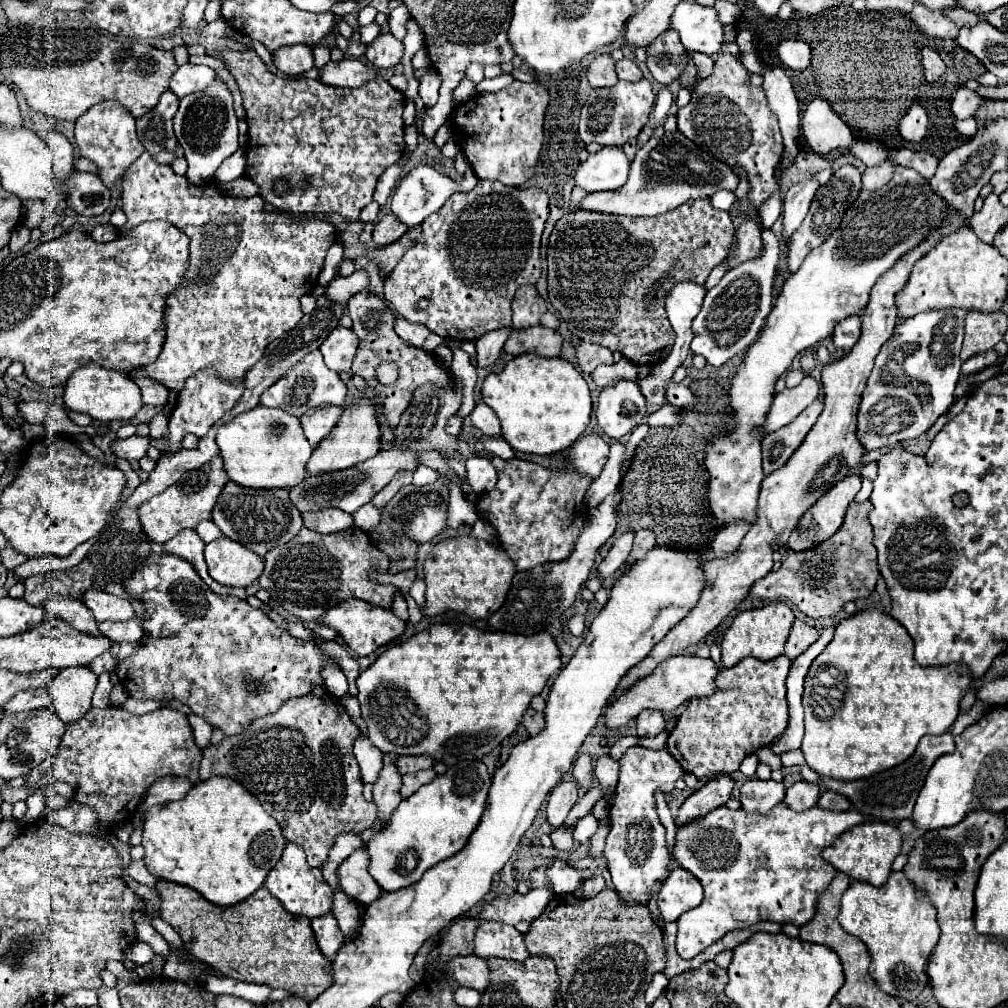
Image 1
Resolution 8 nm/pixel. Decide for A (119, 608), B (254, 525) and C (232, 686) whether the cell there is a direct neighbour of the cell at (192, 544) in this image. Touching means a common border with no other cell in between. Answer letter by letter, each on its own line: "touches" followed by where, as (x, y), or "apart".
A: apart
B: apart
C: touches (201, 577)

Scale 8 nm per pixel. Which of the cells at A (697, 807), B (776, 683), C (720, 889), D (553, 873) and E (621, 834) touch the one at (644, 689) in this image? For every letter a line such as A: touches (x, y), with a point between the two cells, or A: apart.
A: apart
B: touches (709, 694)
C: apart
D: apart
E: apart

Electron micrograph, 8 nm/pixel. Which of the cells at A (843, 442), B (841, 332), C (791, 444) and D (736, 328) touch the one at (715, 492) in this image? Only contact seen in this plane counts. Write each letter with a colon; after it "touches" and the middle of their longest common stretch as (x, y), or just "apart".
A: touches (901, 257)
B: touches (844, 319)
C: touches (762, 455)
D: touches (760, 331)

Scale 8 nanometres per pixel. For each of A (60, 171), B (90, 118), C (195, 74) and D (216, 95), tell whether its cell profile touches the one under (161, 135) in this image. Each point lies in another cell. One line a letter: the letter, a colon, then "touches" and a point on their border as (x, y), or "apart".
A: apart
B: touches (138, 137)
C: touches (173, 93)
D: touches (173, 124)

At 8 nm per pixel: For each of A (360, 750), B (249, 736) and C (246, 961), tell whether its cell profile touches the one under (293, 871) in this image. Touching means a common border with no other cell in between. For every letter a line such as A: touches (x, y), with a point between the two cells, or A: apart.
A: apart
B: touches (305, 854)
C: touches (283, 904)

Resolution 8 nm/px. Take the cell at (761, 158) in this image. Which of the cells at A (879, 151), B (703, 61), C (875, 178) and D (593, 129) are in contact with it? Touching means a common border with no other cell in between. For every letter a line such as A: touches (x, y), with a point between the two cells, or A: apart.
A: apart
B: touches (710, 73)
C: apart
D: apart

